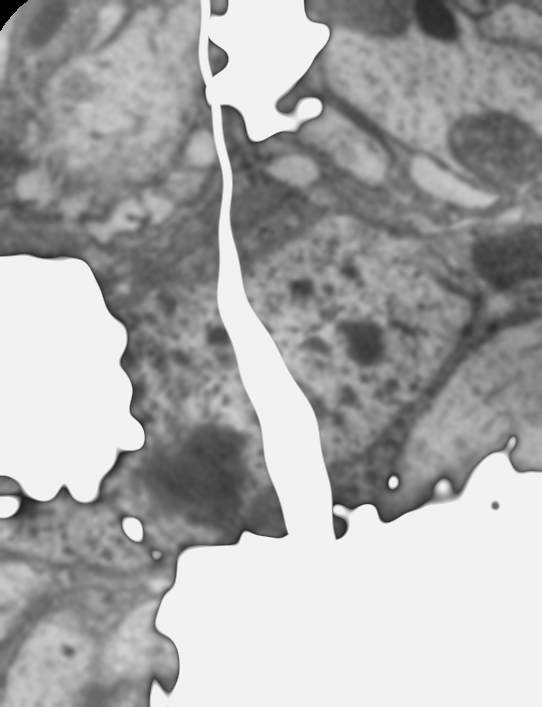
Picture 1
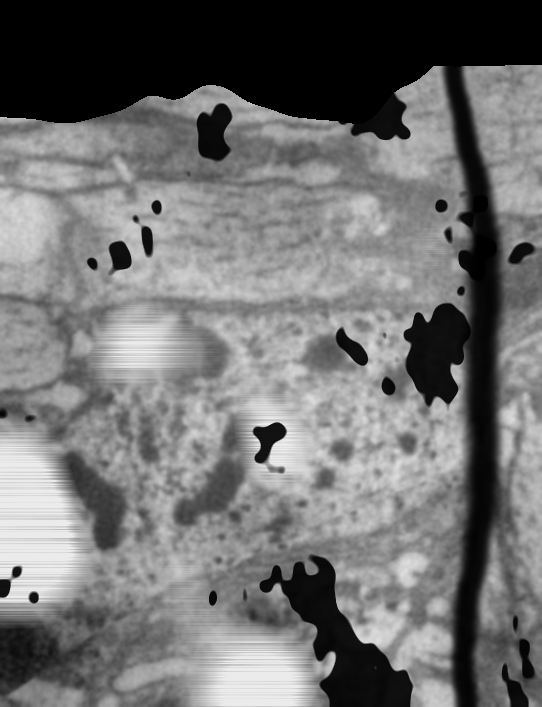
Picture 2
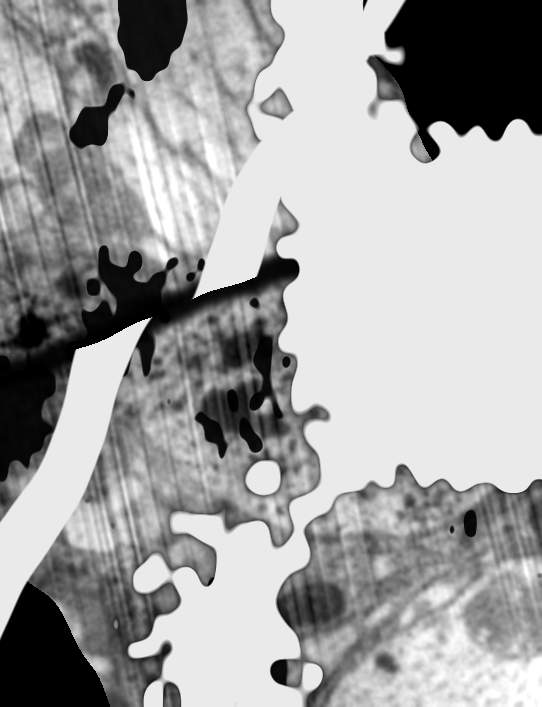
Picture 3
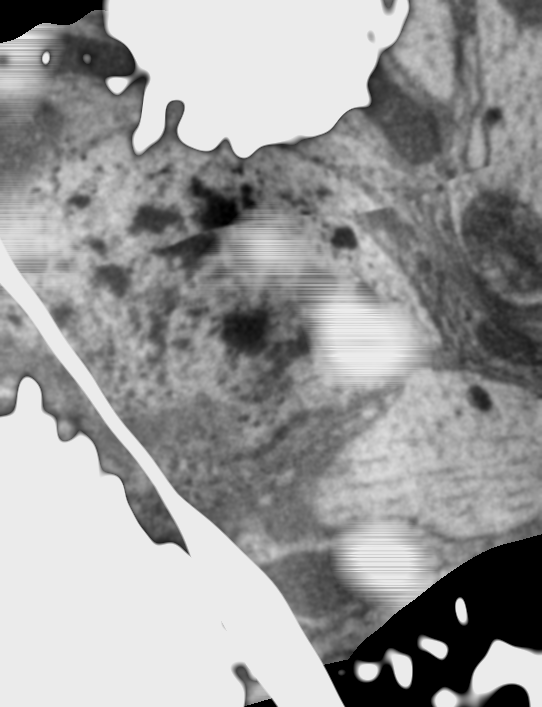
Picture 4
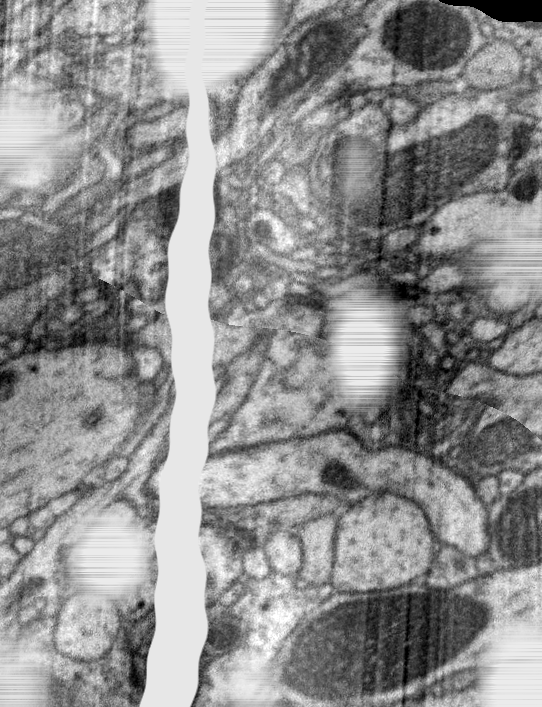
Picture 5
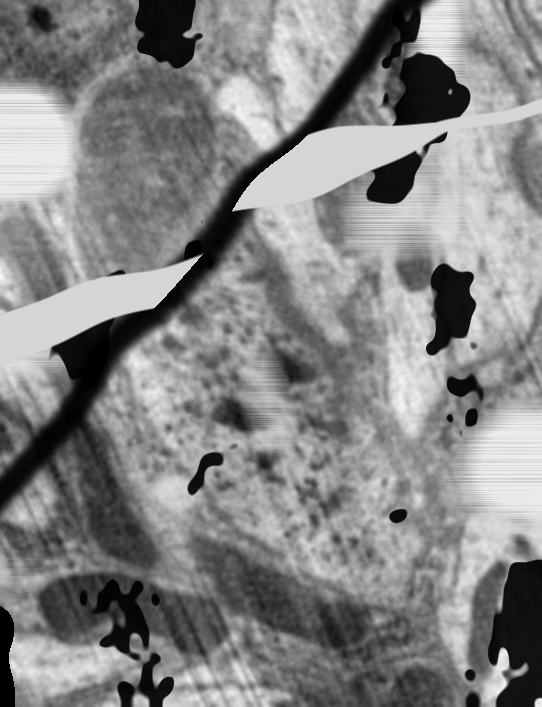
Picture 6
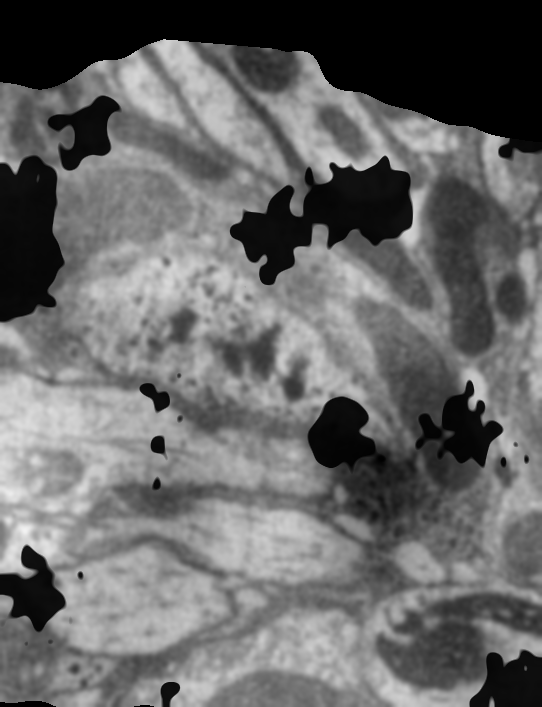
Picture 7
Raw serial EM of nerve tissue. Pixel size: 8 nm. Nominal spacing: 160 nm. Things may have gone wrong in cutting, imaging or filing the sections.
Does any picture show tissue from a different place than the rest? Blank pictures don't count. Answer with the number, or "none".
5

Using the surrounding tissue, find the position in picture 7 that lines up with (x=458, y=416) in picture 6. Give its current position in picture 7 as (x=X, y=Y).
(x=257, y=578)

